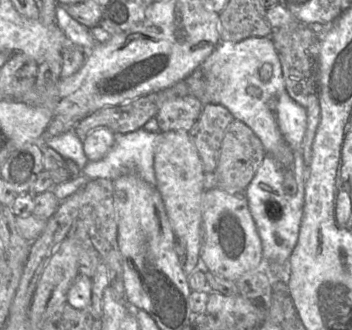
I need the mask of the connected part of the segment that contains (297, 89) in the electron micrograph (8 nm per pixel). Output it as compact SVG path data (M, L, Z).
M294 20L285 26L273 29L270 39L281 63L288 95L306 109L319 102L319 37L307 24Z

